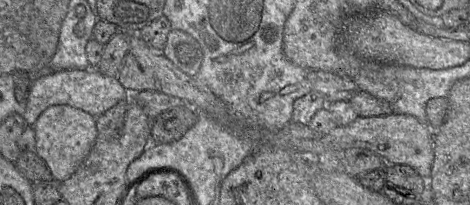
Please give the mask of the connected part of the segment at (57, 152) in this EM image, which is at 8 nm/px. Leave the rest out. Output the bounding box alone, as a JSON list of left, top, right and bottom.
[33,105,98,183]

